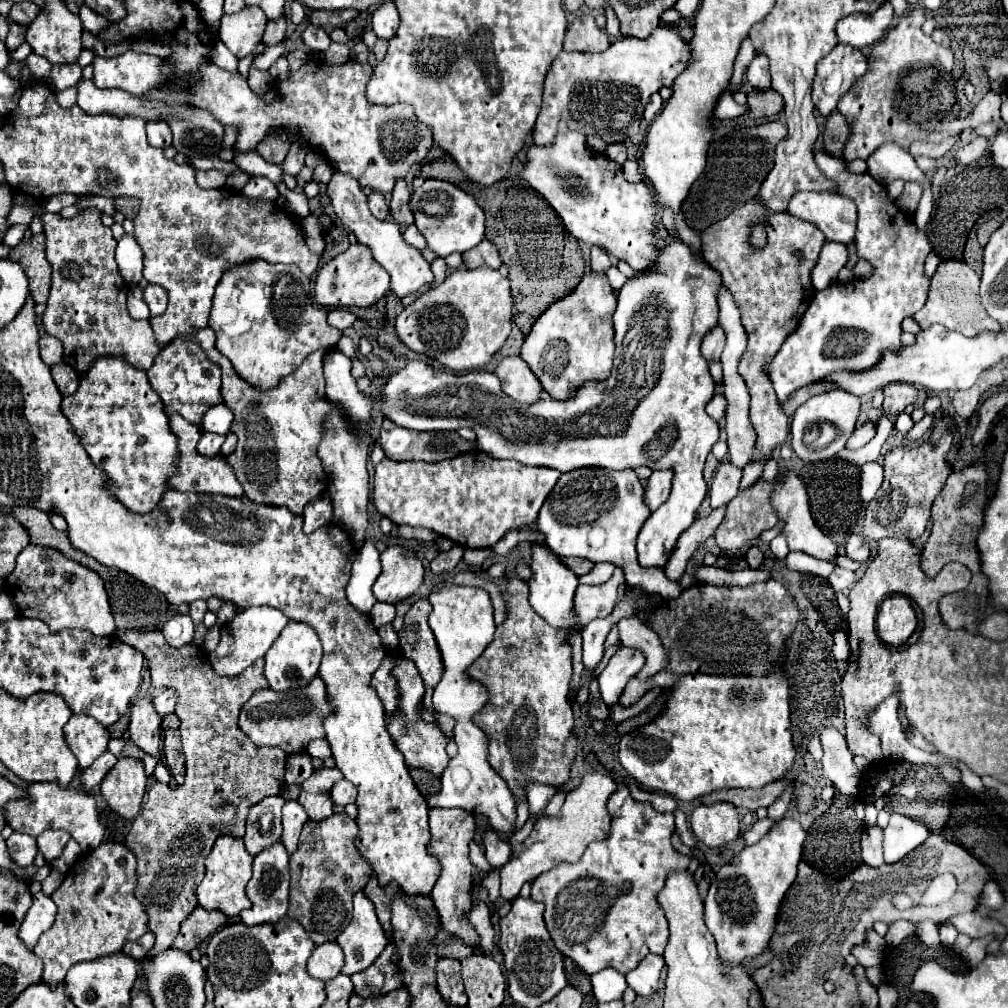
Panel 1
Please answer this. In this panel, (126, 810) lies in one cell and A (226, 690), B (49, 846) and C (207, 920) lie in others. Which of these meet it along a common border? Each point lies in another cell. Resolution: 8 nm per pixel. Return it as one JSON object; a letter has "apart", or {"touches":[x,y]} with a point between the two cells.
{"A":{"touches":[138,813]},"B":"apart","C":"apart"}

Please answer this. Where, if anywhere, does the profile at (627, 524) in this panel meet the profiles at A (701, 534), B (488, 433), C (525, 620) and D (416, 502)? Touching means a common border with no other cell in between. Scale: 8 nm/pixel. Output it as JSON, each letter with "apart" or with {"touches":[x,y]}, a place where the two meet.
{"A":{"touches":[667,576]},"B":{"touches":[636,549]},"C":"apart","D":{"touches":[546,497]}}

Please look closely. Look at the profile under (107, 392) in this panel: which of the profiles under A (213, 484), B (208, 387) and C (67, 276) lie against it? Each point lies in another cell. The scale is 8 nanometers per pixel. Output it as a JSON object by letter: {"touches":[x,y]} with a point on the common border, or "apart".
{"A":{"touches":[177,449]},"B":{"touches":[157,393]},"C":{"touches":[114,354]}}

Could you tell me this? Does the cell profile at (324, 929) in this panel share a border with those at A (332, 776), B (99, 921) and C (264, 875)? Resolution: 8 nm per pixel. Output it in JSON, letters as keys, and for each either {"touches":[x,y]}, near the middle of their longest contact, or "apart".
{"A":{"touches":[321,819]},"B":"apart","C":{"touches":[289,885]}}

